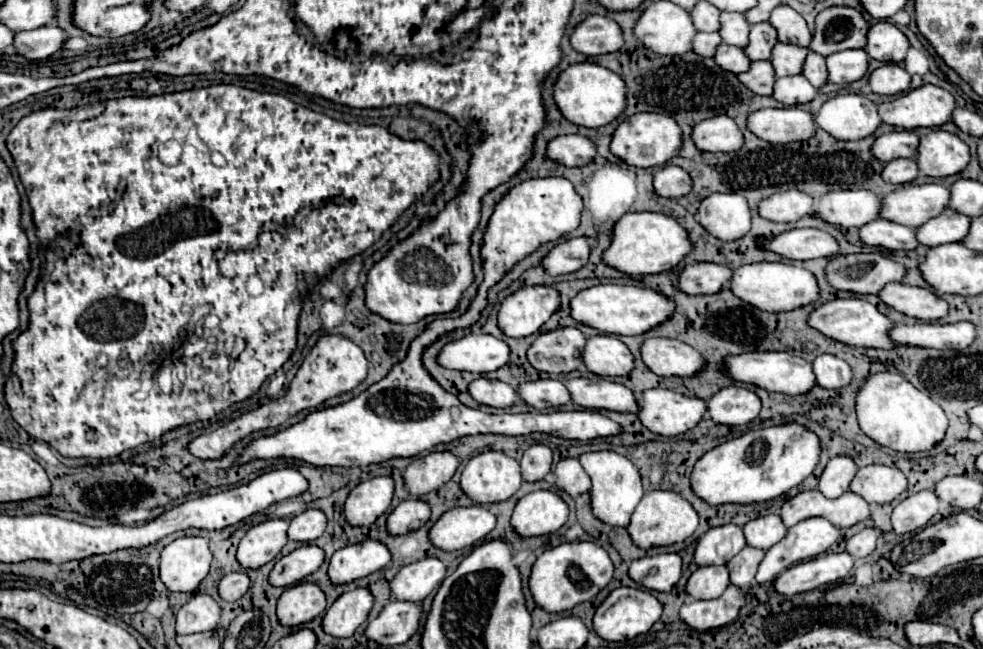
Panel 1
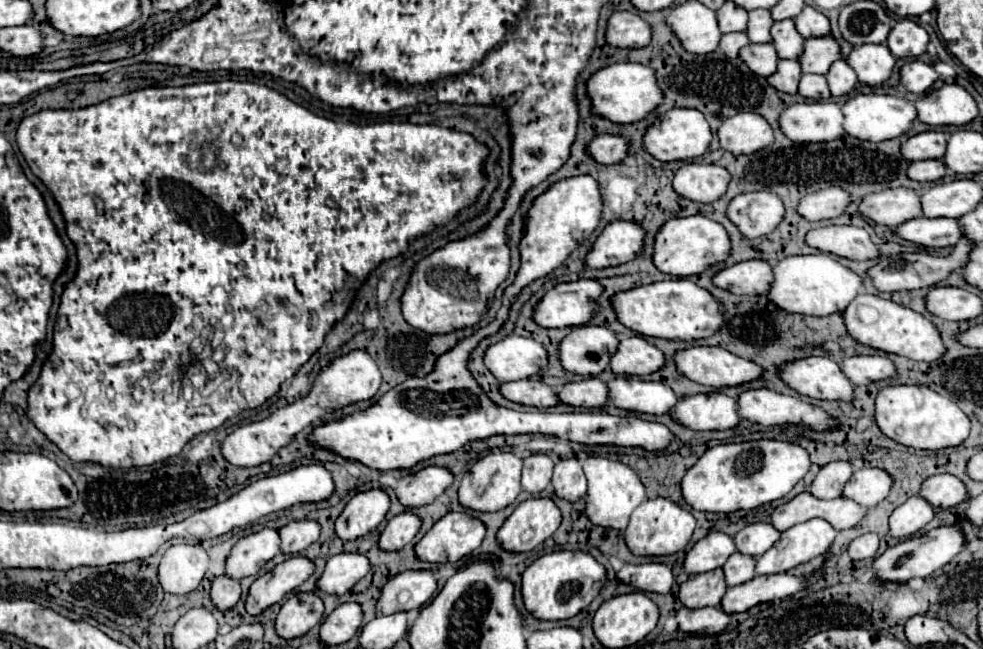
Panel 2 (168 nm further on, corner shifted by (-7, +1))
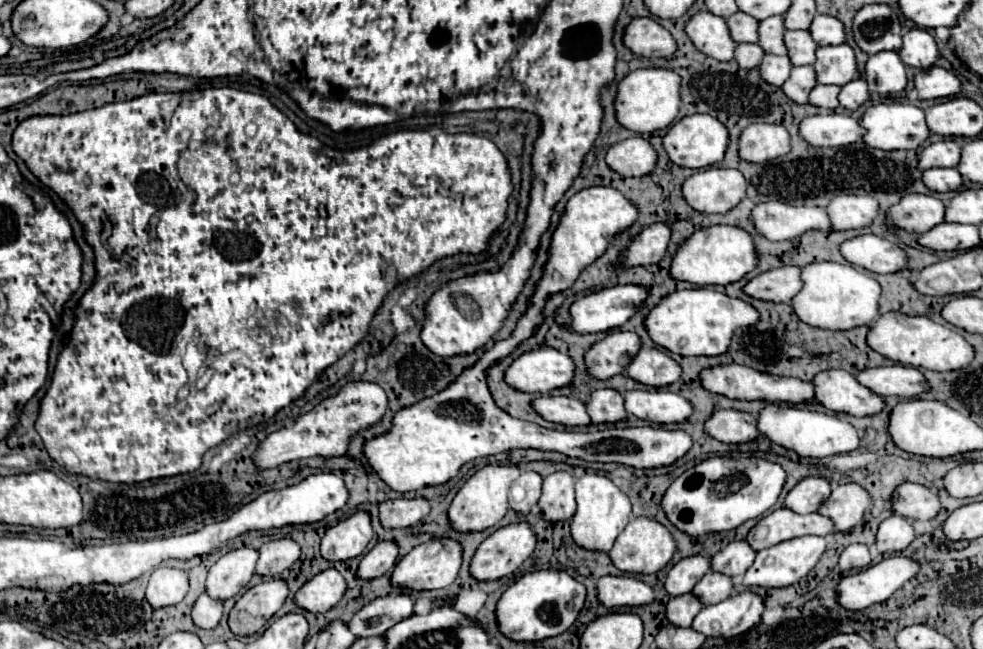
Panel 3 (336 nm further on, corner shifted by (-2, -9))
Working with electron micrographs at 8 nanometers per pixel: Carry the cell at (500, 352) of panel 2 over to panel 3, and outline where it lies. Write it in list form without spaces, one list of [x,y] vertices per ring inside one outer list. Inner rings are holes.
[[[536,349],[520,355],[506,371],[506,383],[526,393],[550,393],[574,381],[574,359],[556,349]]]

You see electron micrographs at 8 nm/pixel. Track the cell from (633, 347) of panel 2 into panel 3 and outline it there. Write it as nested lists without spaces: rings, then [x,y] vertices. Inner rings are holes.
[[[642,347],[642,351],[634,357],[634,363],[626,369],[626,373],[650,387],[666,387],[680,379],[682,367],[670,355],[656,347]]]

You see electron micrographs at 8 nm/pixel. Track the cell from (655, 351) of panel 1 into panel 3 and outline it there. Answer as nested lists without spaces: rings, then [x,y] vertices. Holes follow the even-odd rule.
[[[736,363],[704,371],[702,373],[702,385],[708,391],[726,395],[730,399],[750,399],[750,401],[760,399],[766,403],[790,403],[790,405],[814,403],[816,401],[812,381],[800,381],[800,379],[792,379],[792,377],[778,377],[778,375],[770,375],[770,373],[760,373],[760,371],[754,371],[746,365],[736,365]]]

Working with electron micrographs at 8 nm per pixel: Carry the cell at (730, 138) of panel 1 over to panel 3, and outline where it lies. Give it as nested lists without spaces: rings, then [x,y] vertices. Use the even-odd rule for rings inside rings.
[[[754,123],[742,131],[738,151],[744,161],[766,163],[790,151],[790,133],[782,125]]]

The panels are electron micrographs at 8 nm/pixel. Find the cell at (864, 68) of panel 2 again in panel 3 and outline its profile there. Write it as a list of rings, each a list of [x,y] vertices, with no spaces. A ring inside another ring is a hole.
[[[882,51],[878,55],[870,55],[864,79],[868,81],[870,91],[880,95],[898,93],[908,85],[906,65],[898,51]]]

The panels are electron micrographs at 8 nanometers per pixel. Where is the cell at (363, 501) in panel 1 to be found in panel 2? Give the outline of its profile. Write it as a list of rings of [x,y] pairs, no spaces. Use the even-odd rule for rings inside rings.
[[[383,489],[361,491],[351,497],[351,501],[335,521],[335,533],[345,541],[363,537],[385,519],[389,507],[391,499]]]

